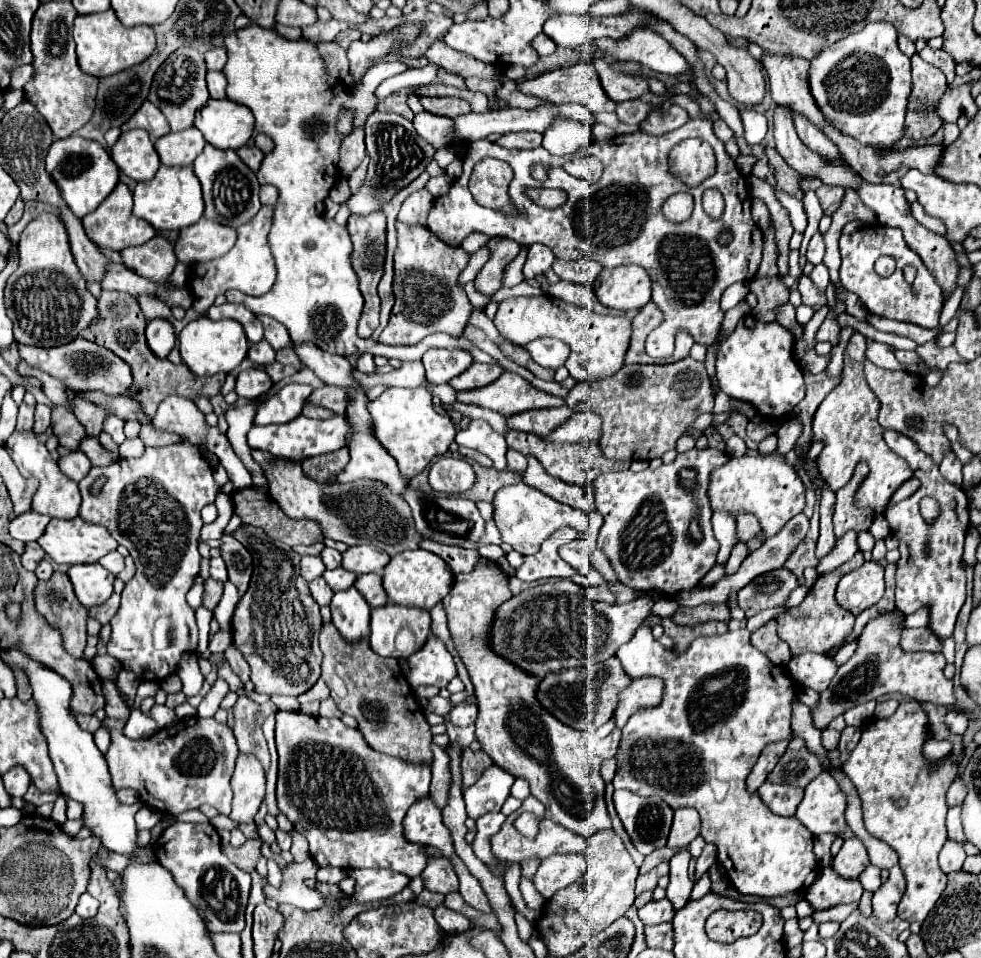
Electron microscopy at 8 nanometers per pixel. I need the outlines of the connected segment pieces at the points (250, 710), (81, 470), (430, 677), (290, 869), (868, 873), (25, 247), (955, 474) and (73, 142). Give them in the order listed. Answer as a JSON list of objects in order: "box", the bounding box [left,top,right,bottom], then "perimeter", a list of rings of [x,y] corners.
[{"box":[234,695,278,773],"perimeter":[[[240,695],[238,703],[234,707],[234,717],[236,717],[234,735],[238,741],[238,749],[240,749],[240,753],[254,755],[262,763],[264,773],[268,773],[268,769],[270,769],[270,753],[268,753],[268,745],[266,745],[260,725],[274,711],[278,711],[278,707],[272,701],[258,705],[252,699],[248,699],[246,695]]]},{"box":[58,451,90,481],"perimeter":[[[74,451],[70,455],[64,455],[58,459],[58,465],[62,469],[62,473],[74,481],[80,481],[82,477],[86,477],[86,473],[90,471],[90,459],[82,453],[82,451]]]},{"box":[406,635,456,689],"perimeter":[[[430,635],[422,649],[408,657],[408,673],[406,681],[412,689],[420,685],[436,685],[446,687],[456,677],[456,665],[446,645],[438,641],[438,637]]]},{"box":[264,858,326,911],"perimeter":[[[312,858],[302,863],[291,863],[282,869],[282,883],[280,887],[273,887],[266,883],[264,893],[268,899],[274,899],[278,903],[294,905],[302,911],[314,911],[322,909],[326,905],[326,899],[320,891],[310,889],[304,885],[305,879],[316,876],[318,868]]]},{"box":[858,865,882,891],"perimeter":[[[868,865],[868,867],[860,873],[858,881],[862,883],[862,887],[864,887],[866,891],[876,891],[876,889],[882,885],[882,883],[880,883],[880,869],[874,867],[874,865]]]},{"box":[4,213,96,347],"perimeter":[[[42,213],[36,217],[20,235],[18,241],[20,253],[20,267],[14,271],[6,283],[4,301],[8,317],[14,323],[14,341],[22,345],[36,345],[36,347],[58,347],[66,345],[78,337],[80,329],[84,329],[96,317],[96,299],[86,289],[86,279],[78,273],[74,265],[74,257],[70,253],[70,243],[66,229],[56,213]]]},{"box":[942,453,962,485],"perimeter":[[[950,453],[942,459],[942,475],[946,481],[950,481],[954,485],[962,485],[962,463],[958,461],[958,457],[954,453]]]},{"box":[46,135,118,217],"perimeter":[[[78,135],[56,139],[54,145],[50,145],[46,155],[46,171],[58,185],[62,199],[76,217],[84,217],[86,213],[94,211],[118,183],[118,167],[102,149],[102,145]]]}]

